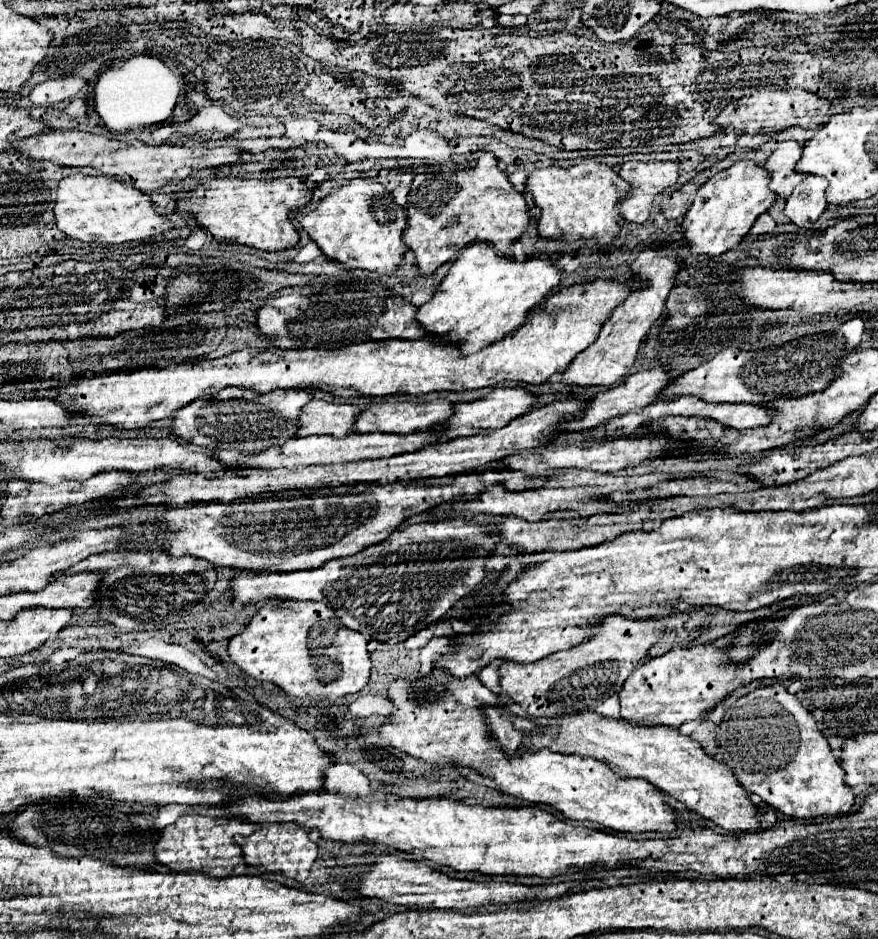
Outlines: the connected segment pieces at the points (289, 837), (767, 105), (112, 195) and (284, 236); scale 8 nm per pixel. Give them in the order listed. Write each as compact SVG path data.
M285 822L285 824L271 824L271 826L261 826L259 830L255 830L251 836L241 838L237 836L235 844L241 846L243 850L243 858L247 866L257 868L261 874L273 874L273 872L281 872L297 882L307 880L309 870L313 866L313 862L317 860L317 844L309 840L307 830L303 830L299 824L295 822Z
M761 88L753 92L753 96L739 98L723 108L723 112L715 118L715 124L721 128L739 128L745 130L749 136L755 134L774 135L785 128L799 126L808 128L809 125L820 125L823 117L827 115L831 102L825 98L819 98L807 90L801 88L789 88L787 90L769 90Z
M73 174L61 180L57 188L55 218L59 230L69 238L81 242L99 242L99 244L125 244L125 242L151 242L153 238L169 232L173 224L153 210L151 198L109 176L83 176Z
M217 178L211 180L209 188L197 188L187 192L183 200L177 202L179 210L193 214L203 228L207 228L217 242L245 244L265 252L279 252L293 248L299 242L299 234L289 220L289 212L299 210L311 202L311 190L301 178L275 178L275 180L247 180L247 178Z

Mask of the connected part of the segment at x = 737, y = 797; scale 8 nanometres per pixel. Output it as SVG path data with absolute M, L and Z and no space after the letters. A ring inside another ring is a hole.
M485 706L485 720L491 738L495 738L505 754L515 754L521 748L537 752L549 748L561 754L593 756L607 762L619 776L647 778L665 794L683 802L689 810L715 822L727 832L753 832L761 826L757 806L751 802L747 790L737 782L733 770L709 756L699 742L679 734L669 726L637 726L623 718L609 718L595 712L567 714L547 720L535 720L533 732L521 732L505 718L497 706Z

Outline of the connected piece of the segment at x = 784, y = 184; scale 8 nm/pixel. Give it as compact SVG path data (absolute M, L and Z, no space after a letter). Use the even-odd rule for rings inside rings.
M795 140L781 142L779 148L765 162L765 170L769 172L769 180L771 180L769 182L771 190L781 198L789 196L793 188L799 184L801 174L797 174L793 168L801 158L801 152L803 152L803 146L797 144Z

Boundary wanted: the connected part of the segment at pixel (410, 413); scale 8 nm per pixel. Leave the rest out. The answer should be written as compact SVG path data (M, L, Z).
M431 400L425 404L413 402L385 402L363 408L357 416L359 434L383 432L383 434L413 434L431 428L433 424L447 420L453 414L453 406L447 400Z

